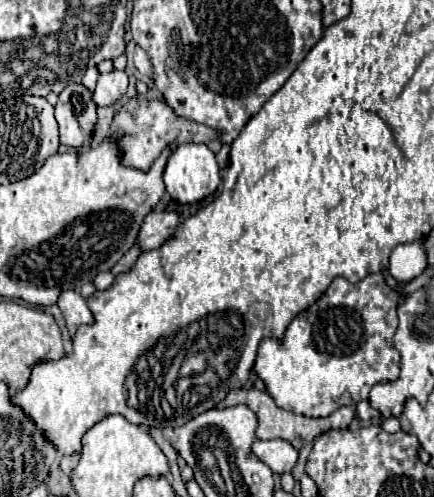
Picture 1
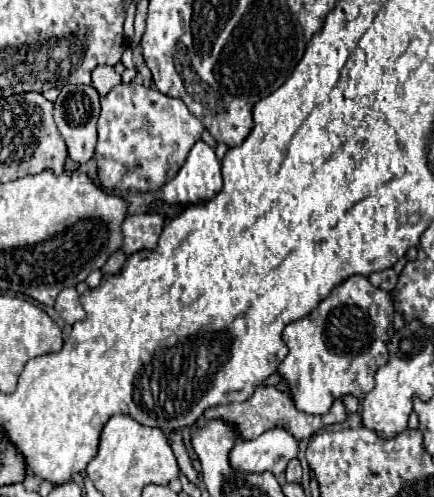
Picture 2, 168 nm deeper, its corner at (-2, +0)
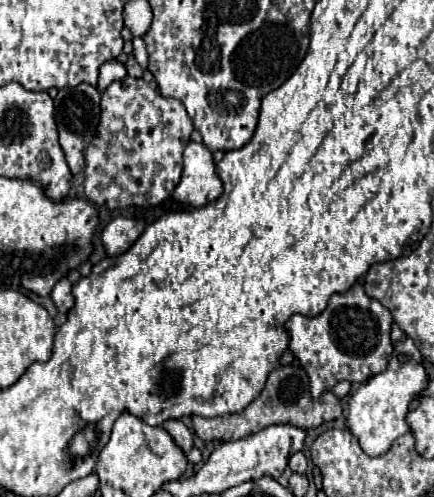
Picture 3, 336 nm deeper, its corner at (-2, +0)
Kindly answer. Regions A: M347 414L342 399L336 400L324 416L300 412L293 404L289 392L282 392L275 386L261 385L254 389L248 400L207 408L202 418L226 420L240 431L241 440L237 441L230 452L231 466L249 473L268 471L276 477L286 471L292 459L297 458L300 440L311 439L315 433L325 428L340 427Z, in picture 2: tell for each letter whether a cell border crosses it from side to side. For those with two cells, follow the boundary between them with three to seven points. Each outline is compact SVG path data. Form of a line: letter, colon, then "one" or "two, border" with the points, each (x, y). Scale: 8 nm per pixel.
A: two, border (241, 439), (252, 439), (272, 427), (283, 427), (298, 441)

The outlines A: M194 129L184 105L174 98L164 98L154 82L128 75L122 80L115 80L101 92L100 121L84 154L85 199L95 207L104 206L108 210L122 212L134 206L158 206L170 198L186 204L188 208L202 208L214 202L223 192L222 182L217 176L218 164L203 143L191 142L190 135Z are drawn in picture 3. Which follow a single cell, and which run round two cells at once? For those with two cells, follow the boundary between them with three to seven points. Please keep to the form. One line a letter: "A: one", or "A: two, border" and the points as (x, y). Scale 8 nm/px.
A: two, border (190, 140), (183, 149), (182, 171), (170, 195), (171, 197)

